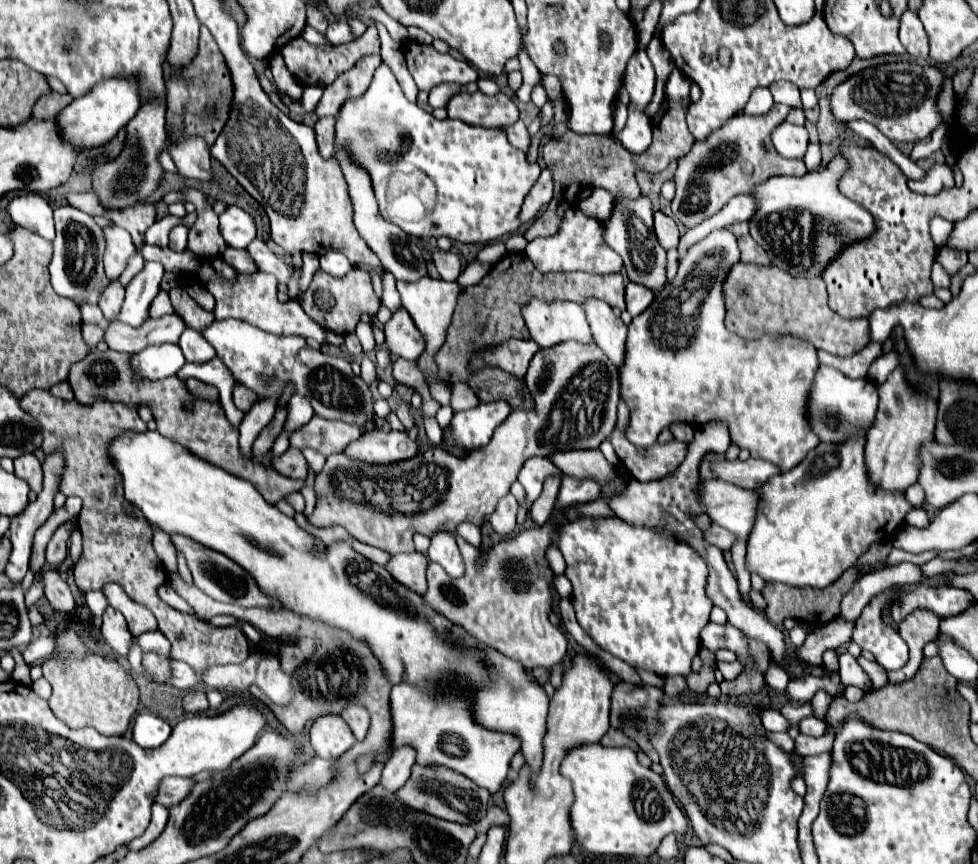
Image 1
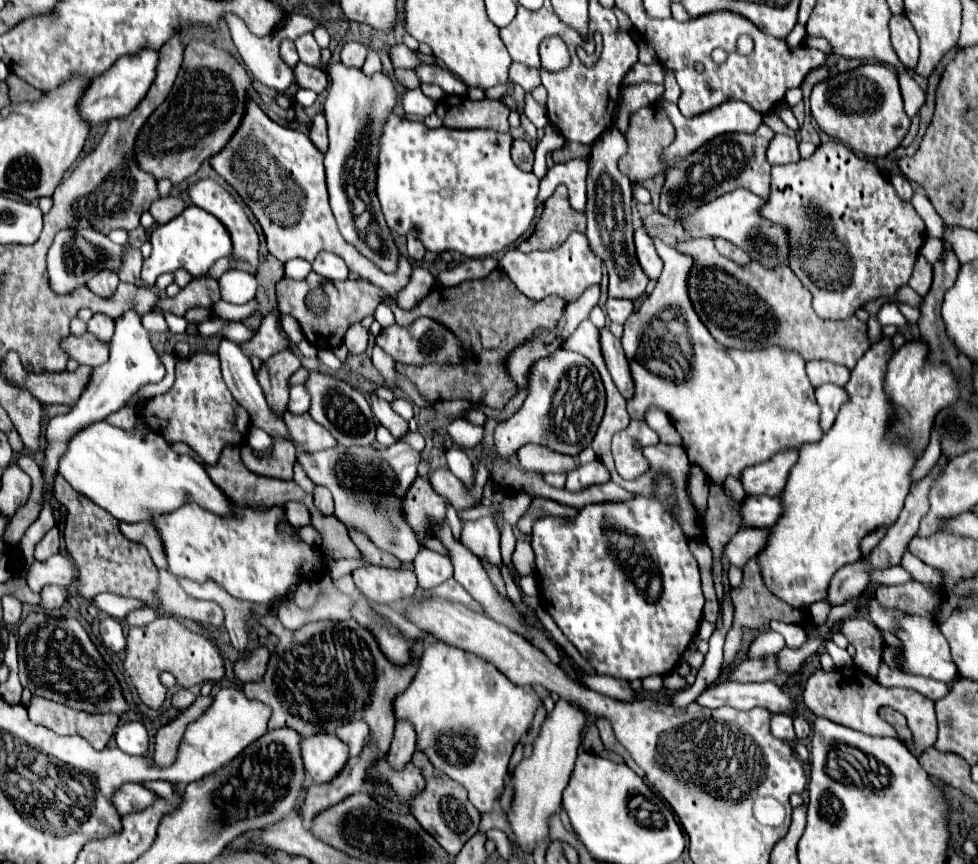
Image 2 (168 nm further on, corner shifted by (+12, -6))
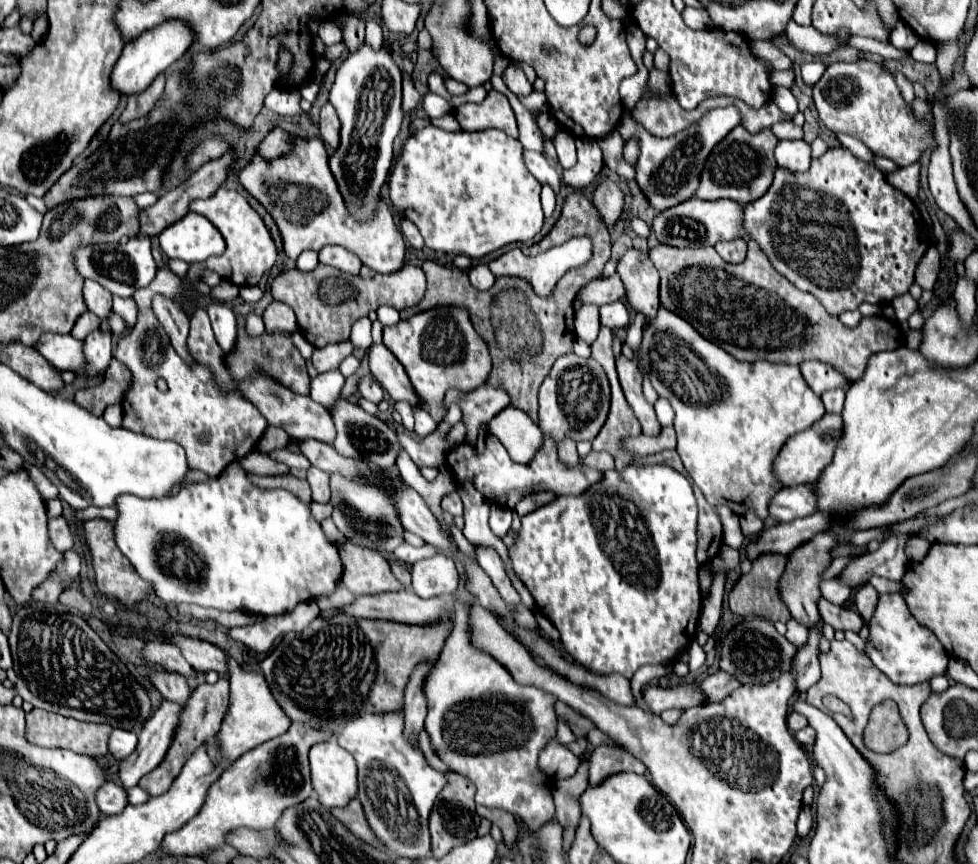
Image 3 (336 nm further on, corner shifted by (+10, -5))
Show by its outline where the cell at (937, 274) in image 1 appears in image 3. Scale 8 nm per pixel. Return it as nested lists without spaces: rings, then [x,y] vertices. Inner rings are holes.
[[[930,247],[926,251],[926,255],[920,259],[918,269],[916,269],[916,283],[924,289],[924,291],[932,291],[936,277],[940,273],[940,253],[936,247]]]

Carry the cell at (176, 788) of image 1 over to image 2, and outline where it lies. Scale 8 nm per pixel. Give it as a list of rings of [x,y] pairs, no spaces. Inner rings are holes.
[[[124,784],[124,788],[118,788],[112,794],[112,804],[116,808],[116,812],[120,816],[128,814],[128,812],[138,812],[144,810],[146,806],[150,806],[158,796],[144,788],[142,784]]]

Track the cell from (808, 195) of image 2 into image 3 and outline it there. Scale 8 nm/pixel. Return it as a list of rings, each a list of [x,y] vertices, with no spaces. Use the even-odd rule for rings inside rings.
[[[832,147],[832,149],[828,149],[822,157],[812,159],[810,169],[804,171],[804,173],[800,173],[800,171],[792,173],[792,171],[786,171],[786,169],[778,167],[776,173],[774,173],[774,183],[770,185],[770,189],[760,199],[756,199],[754,203],[744,205],[744,227],[746,227],[748,235],[750,235],[750,239],[758,241],[758,245],[770,257],[772,265],[776,267],[776,271],[780,271],[786,279],[790,279],[798,289],[812,293],[824,305],[824,309],[830,311],[830,315],[840,315],[842,311],[858,309],[862,303],[886,305],[894,297],[908,293],[908,287],[914,283],[914,269],[916,269],[920,257],[930,247],[930,243],[928,243],[930,229],[928,229],[926,221],[922,219],[920,211],[916,209],[914,201],[910,197],[906,197],[902,191],[898,191],[896,187],[892,187],[890,183],[886,183],[884,175],[874,165],[868,165],[868,163],[856,159],[846,147]]]

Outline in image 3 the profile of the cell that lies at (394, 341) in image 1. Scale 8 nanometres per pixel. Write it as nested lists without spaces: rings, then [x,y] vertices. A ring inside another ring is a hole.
[[[436,307],[400,321],[394,327],[384,327],[384,345],[404,365],[416,393],[426,403],[424,409],[436,423],[440,423],[446,413],[446,409],[442,409],[444,393],[448,389],[472,391],[482,387],[492,367],[488,347],[474,331],[464,307]]]

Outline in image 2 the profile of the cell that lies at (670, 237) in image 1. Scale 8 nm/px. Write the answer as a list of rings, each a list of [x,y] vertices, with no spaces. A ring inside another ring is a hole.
[[[638,228],[634,232],[634,244],[636,244],[636,256],[638,256],[638,262],[644,270],[644,274],[650,278],[650,280],[656,280],[662,272],[662,260],[660,256],[656,254],[656,248],[652,244],[652,240],[648,238],[646,230],[644,228]]]

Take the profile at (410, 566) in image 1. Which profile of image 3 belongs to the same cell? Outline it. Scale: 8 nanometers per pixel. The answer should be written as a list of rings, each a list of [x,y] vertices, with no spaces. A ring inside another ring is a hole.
[[[346,541],[340,549],[340,557],[344,563],[342,583],[354,595],[360,597],[404,589],[404,585],[392,575],[388,561],[378,551]]]

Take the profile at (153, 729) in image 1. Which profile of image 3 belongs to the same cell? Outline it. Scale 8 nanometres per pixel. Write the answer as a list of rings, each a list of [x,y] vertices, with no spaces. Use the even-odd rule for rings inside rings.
[[[114,729],[108,741],[108,749],[116,759],[126,759],[134,749],[136,749],[136,733],[124,731],[124,729]]]

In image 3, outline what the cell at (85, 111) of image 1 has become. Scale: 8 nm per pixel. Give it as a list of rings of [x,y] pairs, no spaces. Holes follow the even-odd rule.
[[[166,21],[154,27],[152,31],[142,33],[138,39],[134,39],[132,43],[124,47],[120,59],[116,61],[112,75],[110,75],[112,89],[118,91],[120,95],[142,93],[162,71],[166,71],[174,61],[182,57],[182,53],[192,45],[192,41],[194,39],[190,35],[190,29],[180,21]]]

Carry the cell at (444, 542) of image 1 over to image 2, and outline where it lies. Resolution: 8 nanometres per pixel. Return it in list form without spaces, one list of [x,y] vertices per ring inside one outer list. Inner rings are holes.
[[[422,548],[414,560],[414,574],[422,590],[432,590],[452,576],[452,562],[444,554]]]

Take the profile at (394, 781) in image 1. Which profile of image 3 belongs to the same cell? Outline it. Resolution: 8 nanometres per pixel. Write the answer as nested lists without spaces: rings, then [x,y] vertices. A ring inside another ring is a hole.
[[[428,663],[414,669],[408,685],[406,685],[406,699],[404,699],[404,737],[418,745],[418,735],[424,729],[424,717],[426,717],[426,697],[422,695],[422,681],[428,675]]]

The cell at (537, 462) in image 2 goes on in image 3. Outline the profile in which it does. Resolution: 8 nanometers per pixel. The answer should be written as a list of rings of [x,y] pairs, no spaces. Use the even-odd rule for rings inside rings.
[[[506,407],[488,423],[488,431],[502,441],[506,451],[516,463],[530,463],[530,459],[542,447],[542,431],[538,425],[520,409]]]

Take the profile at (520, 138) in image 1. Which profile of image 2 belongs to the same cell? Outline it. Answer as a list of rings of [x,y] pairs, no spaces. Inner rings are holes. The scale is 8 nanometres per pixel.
[[[514,140],[514,144],[512,144],[512,160],[520,170],[532,172],[532,164],[534,164],[532,146],[526,140]]]

